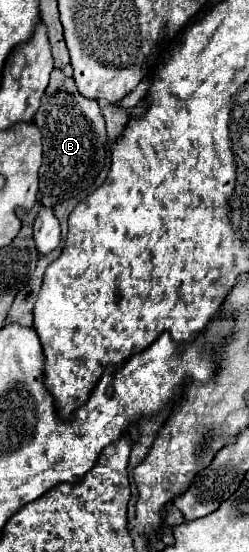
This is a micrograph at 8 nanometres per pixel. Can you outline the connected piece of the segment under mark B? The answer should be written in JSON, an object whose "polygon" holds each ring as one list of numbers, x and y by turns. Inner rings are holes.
{"polygon":[[52,70,50,84,44,92,34,124,40,128,44,138,44,162,40,166,40,200,44,206,54,206,80,194,94,182,94,178,102,170,106,160,104,116,96,100,82,98,72,78,66,78,60,70]]}

